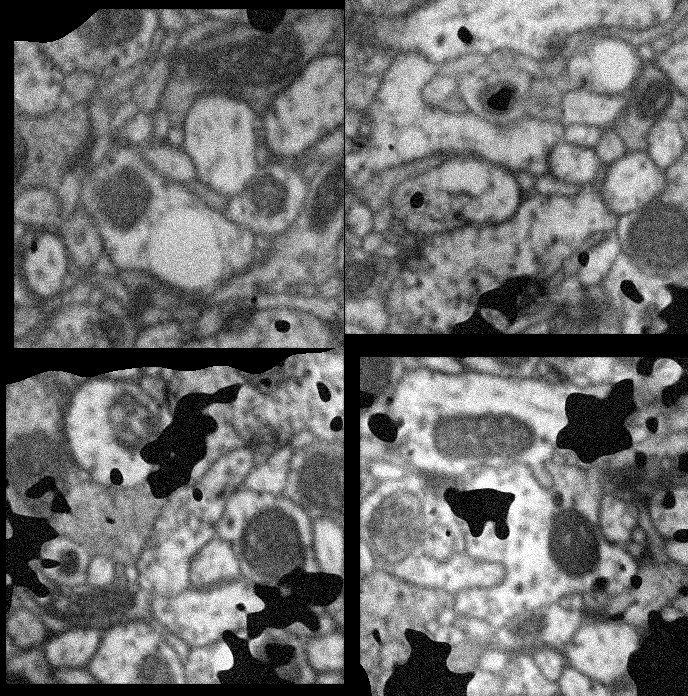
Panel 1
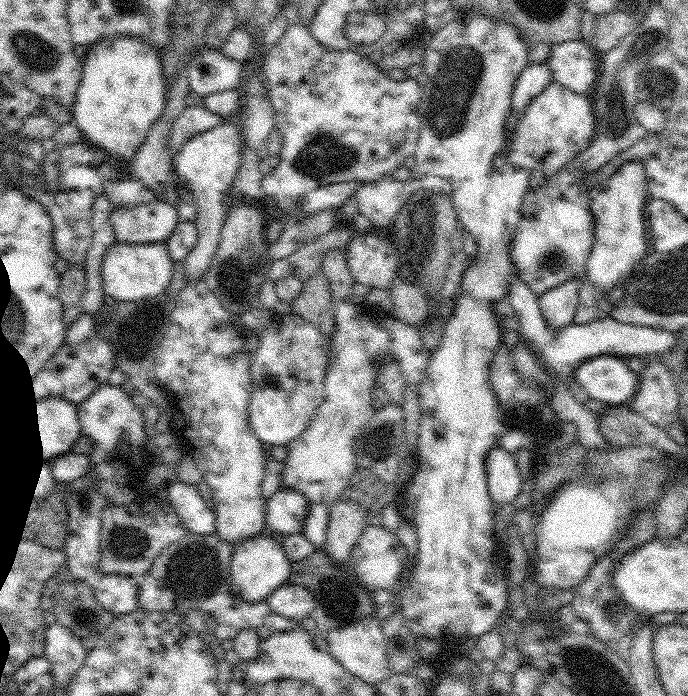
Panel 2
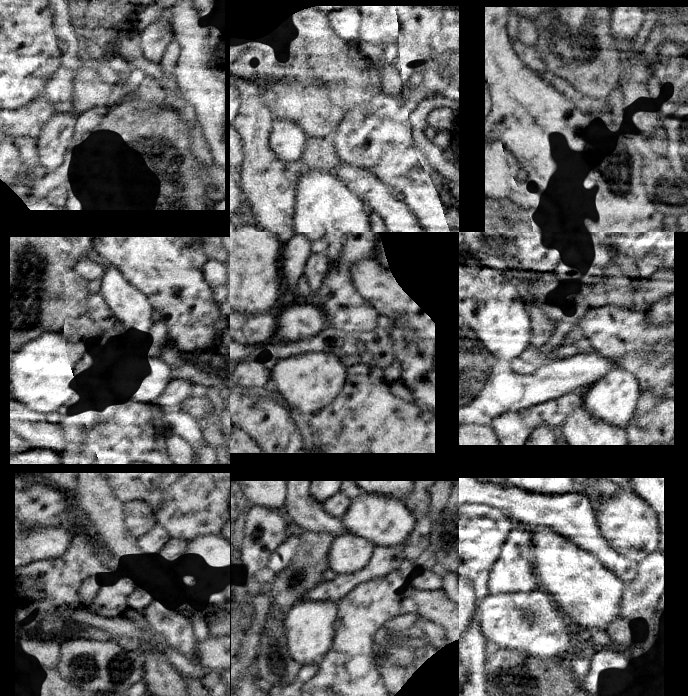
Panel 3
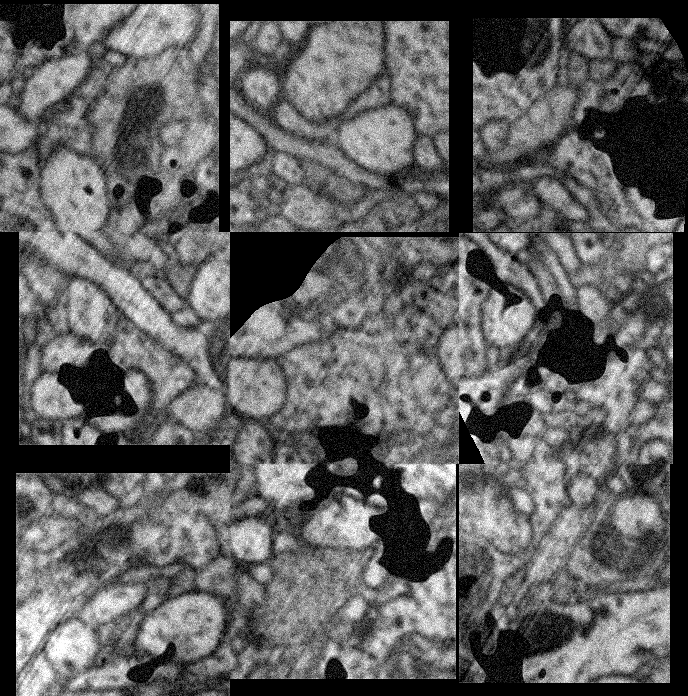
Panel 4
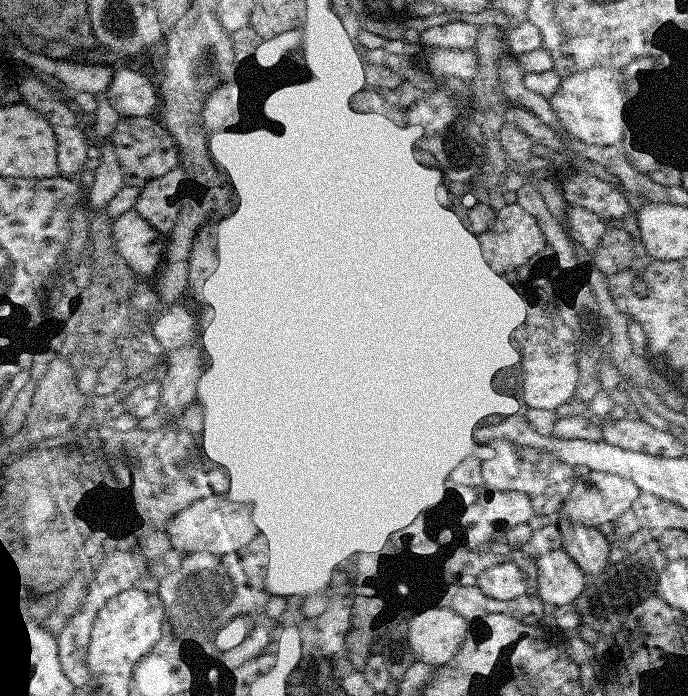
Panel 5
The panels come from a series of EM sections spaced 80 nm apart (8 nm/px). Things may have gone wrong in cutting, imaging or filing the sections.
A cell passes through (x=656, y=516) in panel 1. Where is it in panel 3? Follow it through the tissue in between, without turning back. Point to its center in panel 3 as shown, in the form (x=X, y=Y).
(x=627, y=16)

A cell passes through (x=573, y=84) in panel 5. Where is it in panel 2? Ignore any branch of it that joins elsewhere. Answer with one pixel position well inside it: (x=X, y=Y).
(x=210, y=161)

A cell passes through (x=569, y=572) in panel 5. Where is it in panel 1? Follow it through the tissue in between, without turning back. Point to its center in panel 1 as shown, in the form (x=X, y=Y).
(x=631, y=181)

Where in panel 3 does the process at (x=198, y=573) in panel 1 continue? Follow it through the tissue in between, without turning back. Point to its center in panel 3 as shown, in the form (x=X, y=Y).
(x=511, y=572)

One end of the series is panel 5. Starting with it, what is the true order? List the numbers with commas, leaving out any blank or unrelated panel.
5, 4, 3, 2, 1

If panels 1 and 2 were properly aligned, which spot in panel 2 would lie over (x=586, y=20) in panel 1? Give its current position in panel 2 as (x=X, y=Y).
(x=427, y=552)

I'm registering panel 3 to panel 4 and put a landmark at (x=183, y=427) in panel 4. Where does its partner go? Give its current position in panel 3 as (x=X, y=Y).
(x=260, y=503)

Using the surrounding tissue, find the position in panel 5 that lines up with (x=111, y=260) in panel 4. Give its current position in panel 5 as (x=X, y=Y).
(x=635, y=446)

